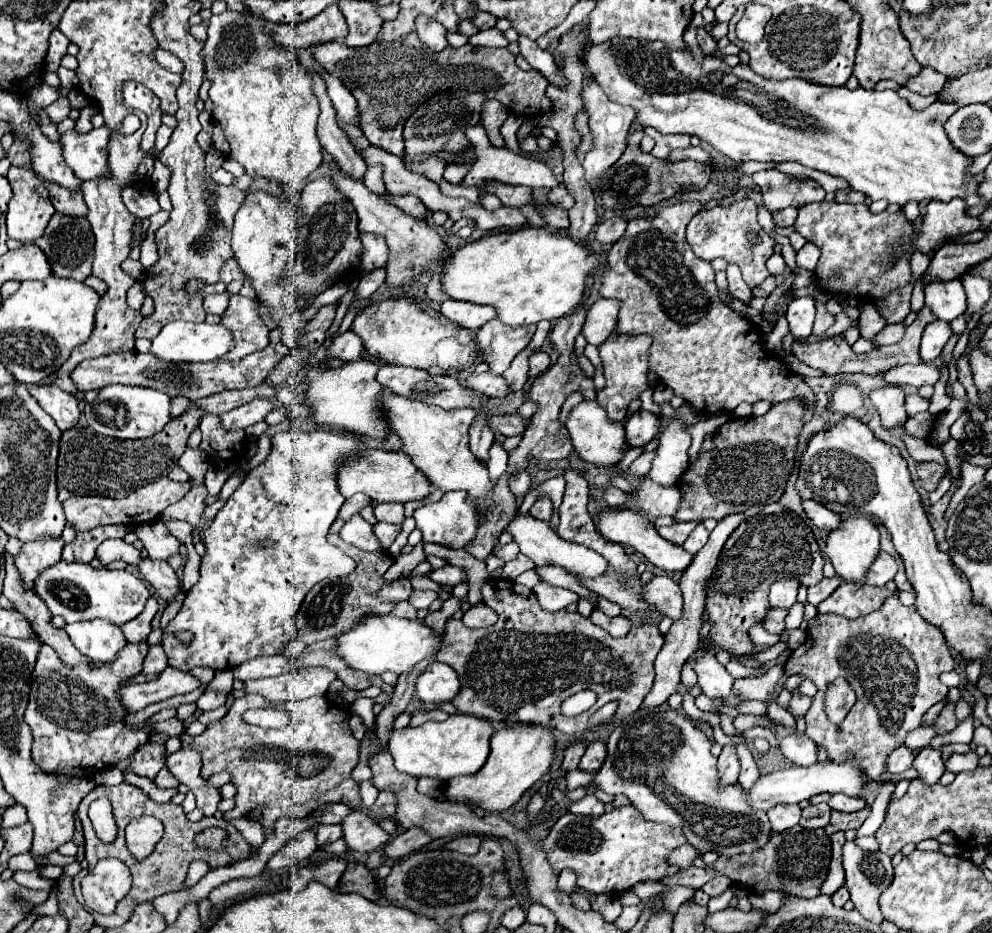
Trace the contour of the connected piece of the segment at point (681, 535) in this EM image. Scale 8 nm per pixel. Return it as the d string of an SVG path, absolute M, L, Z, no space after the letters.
M677 523L673 527L657 527L657 533L675 545L681 545L693 529L695 529L695 523Z

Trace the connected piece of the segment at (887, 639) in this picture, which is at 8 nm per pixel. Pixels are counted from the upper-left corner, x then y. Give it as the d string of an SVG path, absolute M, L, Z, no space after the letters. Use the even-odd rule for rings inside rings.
M897 593L887 597L883 601L881 609L877 609L865 617L845 619L839 615L827 615L827 617L817 615L817 621L819 621L819 627L813 629L811 633L807 633L805 643L801 647L797 647L791 653L791 657L787 659L783 677L777 684L777 695L782 691L786 679L793 675L805 675L807 679L811 679L819 691L813 697L813 705L805 715L807 737L811 737L815 743L823 745L827 749L829 759L843 761L847 753L853 753L859 759L861 767L867 771L867 775L873 781L877 781L881 775L887 773L887 757L895 751L895 747L903 745L907 731L919 727L923 713L947 697L949 687L939 681L939 675L943 671L953 671L955 661L951 657L951 651L947 647L947 641L945 641L941 629L931 625L929 621L925 621L915 607L901 605ZM839 677L847 679L847 683L855 689L857 701L851 707L851 711L847 713L847 717L839 725L835 725L825 715L825 693L827 693L827 687Z

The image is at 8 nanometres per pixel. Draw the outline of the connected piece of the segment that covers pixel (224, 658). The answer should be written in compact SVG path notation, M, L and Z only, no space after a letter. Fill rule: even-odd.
M321 429L279 431L273 435L273 447L267 459L247 473L245 481L227 499L223 509L211 521L209 529L203 533L203 543L207 551L201 557L199 583L187 591L181 611L175 615L175 619L171 619L163 633L161 645L169 657L171 667L209 667L213 671L221 671L231 669L237 663L243 663L255 655L281 653L283 645L289 641L293 615L303 603L305 595L311 591L311 587L319 581L345 577L355 571L355 561L351 561L351 557L331 545L327 541L327 533L337 519L341 505L345 503L345 497L339 493L337 487L337 471L345 459L357 455L359 451L363 451L359 441ZM177 631L189 631L193 633L193 639L185 645L177 637Z

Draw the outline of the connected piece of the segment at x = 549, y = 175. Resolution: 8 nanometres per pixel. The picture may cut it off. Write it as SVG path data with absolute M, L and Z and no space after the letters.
M471 125L467 127L465 131L467 139L471 141L471 145L475 145L475 151L477 151L477 161L473 163L471 171L467 173L467 177L461 181L463 187L475 187L479 181L485 181L485 179L495 179L495 181L501 181L501 183L509 183L509 185L527 185L531 189L535 187L556 187L559 182L555 179L553 172L545 163L541 161L535 161L531 157L523 157L519 153L513 153L509 151L507 147L503 149L497 149L491 145L491 141L487 139L487 133L481 125Z

